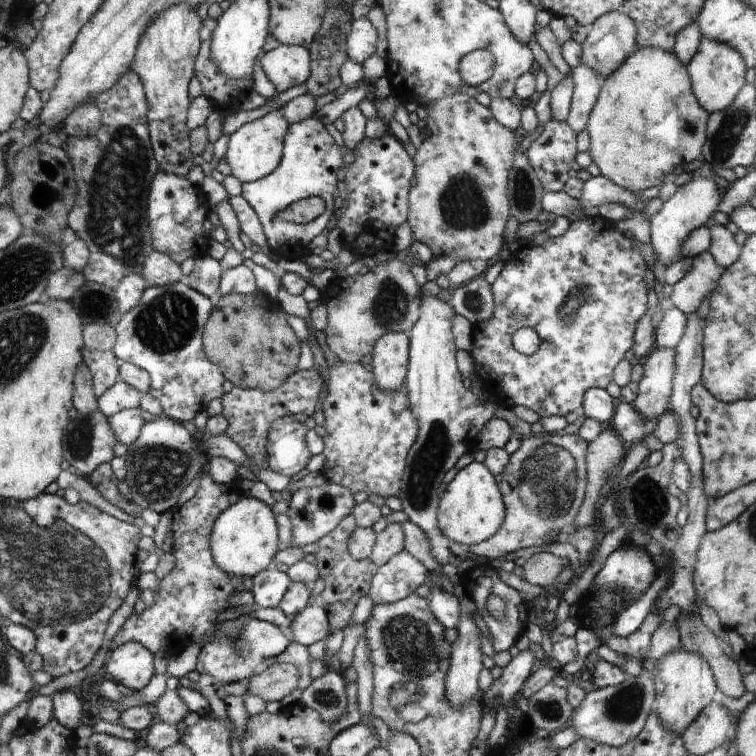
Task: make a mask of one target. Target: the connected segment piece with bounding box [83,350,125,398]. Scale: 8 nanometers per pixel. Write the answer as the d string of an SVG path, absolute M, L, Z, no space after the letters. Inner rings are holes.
M85 350L83 354L85 354L85 362L95 374L95 394L97 398L101 398L119 382L121 366L125 362L113 350L107 350L107 352Z

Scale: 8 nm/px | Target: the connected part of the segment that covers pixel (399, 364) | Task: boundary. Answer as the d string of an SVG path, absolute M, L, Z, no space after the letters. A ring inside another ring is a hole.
M389 332L381 336L371 354L371 366L379 388L397 392L405 386L405 374L409 366L409 336L403 332Z

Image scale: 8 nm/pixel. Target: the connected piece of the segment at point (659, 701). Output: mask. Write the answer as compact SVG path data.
M683 648L663 656L655 664L655 676L653 676L655 712L663 720L663 726L667 726L669 730L673 730L679 736L701 714L701 710L707 708L709 702L713 702L717 682L713 682L715 676L711 676L709 668L711 666L705 656L701 656L699 652L685 652Z

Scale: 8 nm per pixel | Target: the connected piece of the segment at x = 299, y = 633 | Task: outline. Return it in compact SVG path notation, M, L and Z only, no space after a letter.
M317 606L305 608L299 616L293 618L293 626L289 632L291 632L291 640L303 646L311 646L323 640L327 634L331 634L331 620L327 610Z

